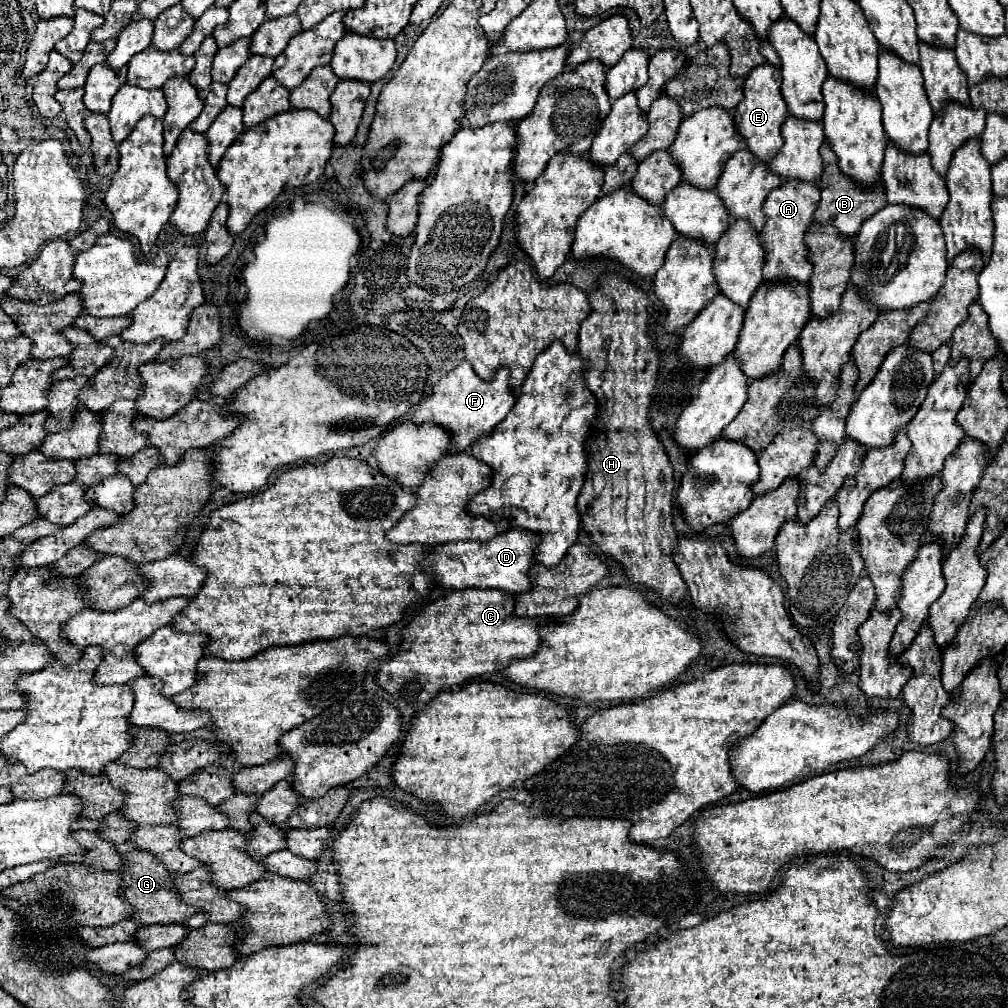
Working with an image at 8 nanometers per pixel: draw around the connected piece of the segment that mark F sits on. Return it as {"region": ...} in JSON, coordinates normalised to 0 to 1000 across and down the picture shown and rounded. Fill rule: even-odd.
{"region":[[[466,359],[454,361],[448,369],[437,375],[437,379],[429,385],[429,389],[411,405],[411,419],[431,419],[435,423],[442,423],[448,429],[448,446],[458,448],[468,442],[474,435],[482,433],[502,411],[510,405],[512,393],[506,385],[506,367],[504,363],[496,363],[488,377],[478,377],[466,363]]]}

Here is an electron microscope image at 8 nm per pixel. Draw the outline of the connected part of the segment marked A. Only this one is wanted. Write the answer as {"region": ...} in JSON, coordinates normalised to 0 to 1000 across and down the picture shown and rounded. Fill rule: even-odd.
{"region":[[[780,179],[774,187],[766,188],[758,200],[760,222],[756,228],[756,238],[760,246],[758,278],[780,278],[780,280],[802,280],[806,274],[806,260],[802,260],[802,244],[798,240],[800,226],[806,220],[806,212],[813,200],[813,185],[810,181]]]}

